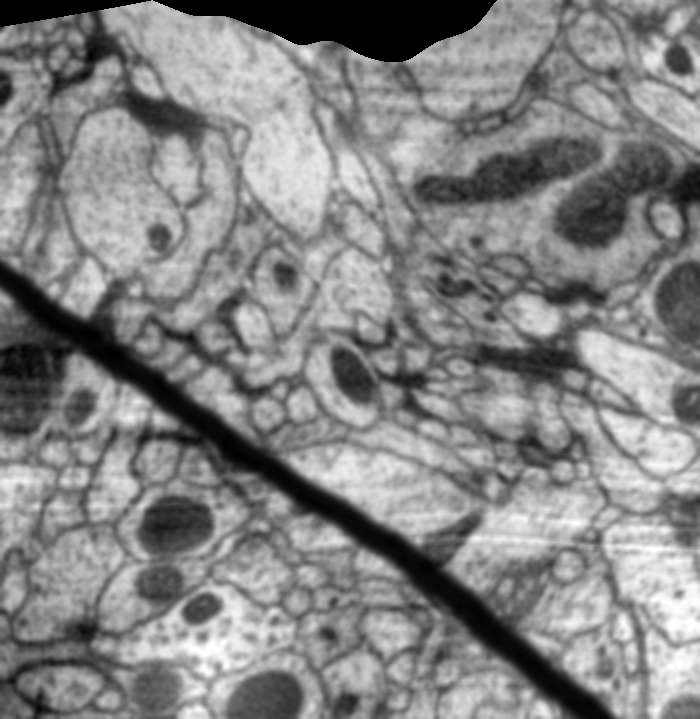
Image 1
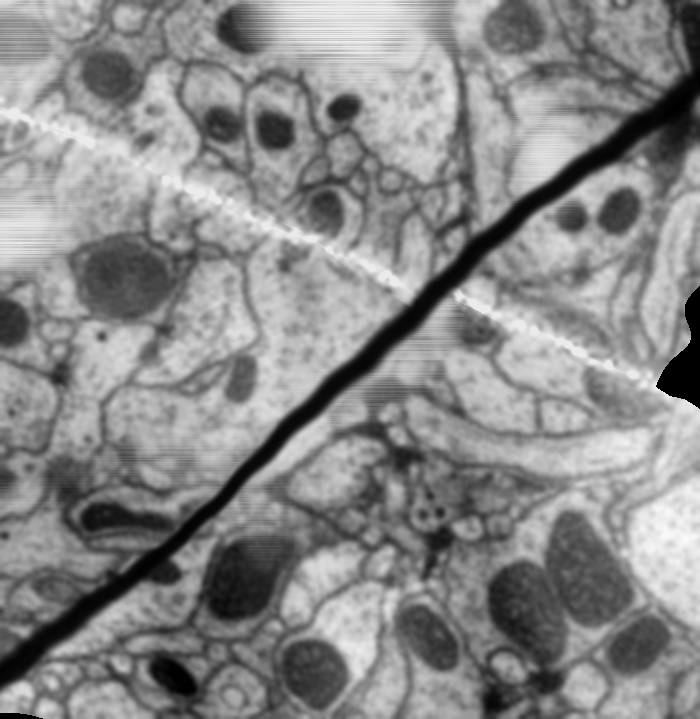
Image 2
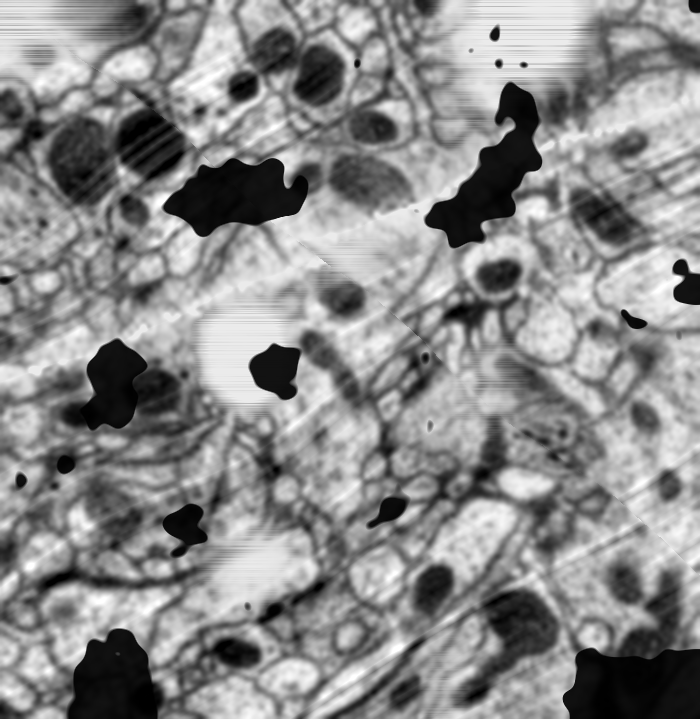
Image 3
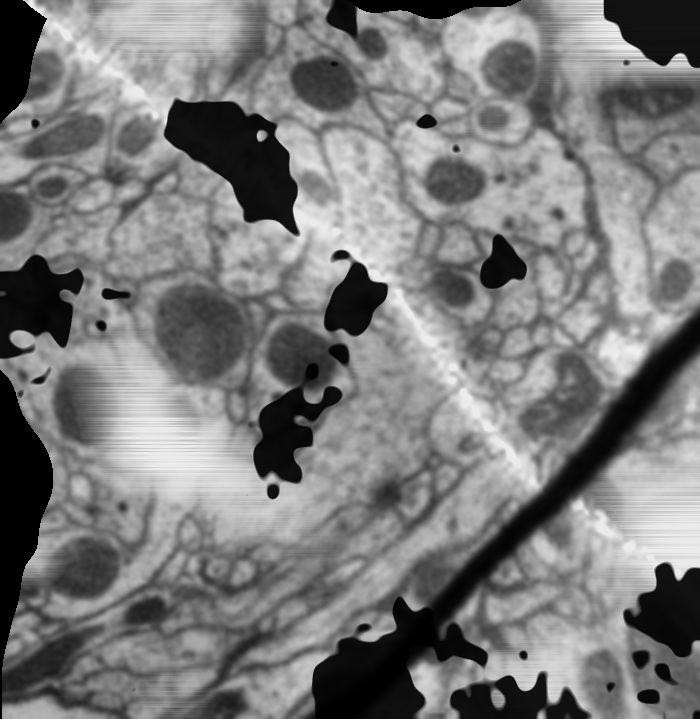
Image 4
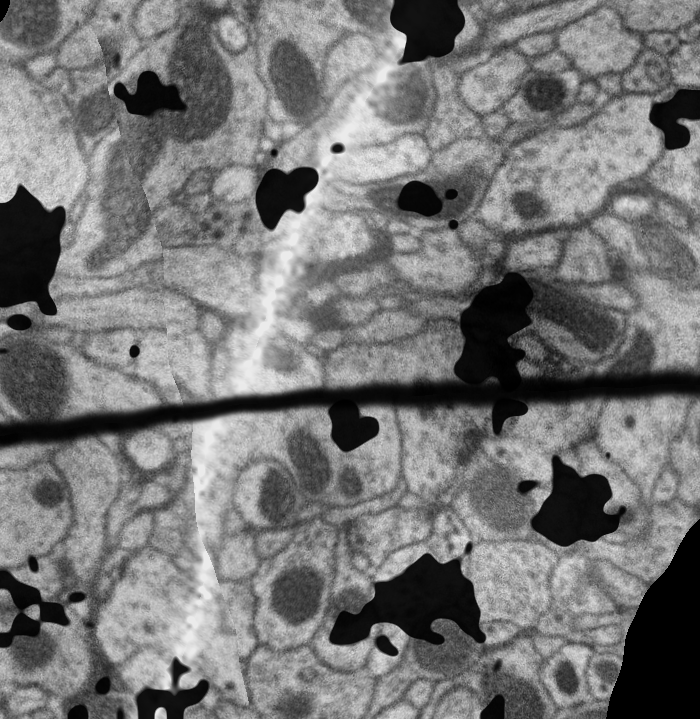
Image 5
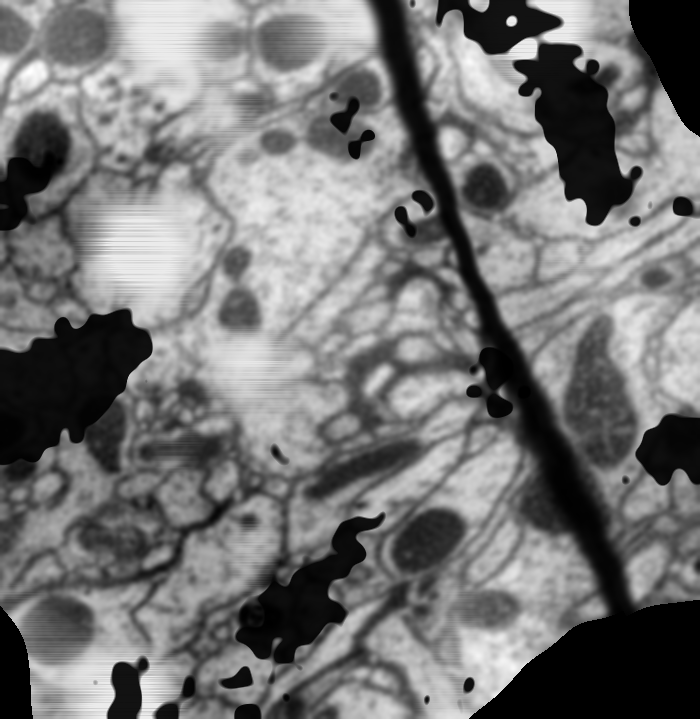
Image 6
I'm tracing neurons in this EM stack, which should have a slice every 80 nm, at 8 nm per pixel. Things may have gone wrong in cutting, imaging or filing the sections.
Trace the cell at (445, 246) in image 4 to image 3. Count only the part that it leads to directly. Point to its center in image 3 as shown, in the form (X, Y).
(374, 59)

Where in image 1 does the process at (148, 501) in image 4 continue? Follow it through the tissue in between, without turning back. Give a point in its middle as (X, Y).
(456, 708)

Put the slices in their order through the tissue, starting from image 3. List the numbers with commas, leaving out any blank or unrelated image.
3, 1, 6, 5, 2, 4

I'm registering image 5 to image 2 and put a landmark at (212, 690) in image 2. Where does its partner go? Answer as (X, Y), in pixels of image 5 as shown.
(506, 86)

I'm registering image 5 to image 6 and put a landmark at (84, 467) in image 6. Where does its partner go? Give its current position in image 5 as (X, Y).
(671, 354)

